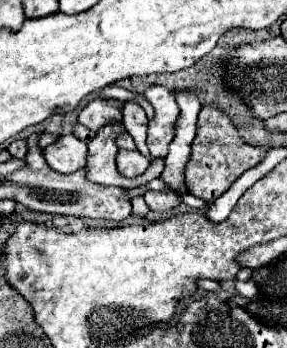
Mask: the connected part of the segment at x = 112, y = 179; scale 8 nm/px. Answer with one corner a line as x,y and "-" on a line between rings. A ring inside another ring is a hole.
118,120
114,124
106,124
98,130
96,138
88,144
88,180
96,184
110,184
120,188
136,188
140,184
147,184
160,177
165,164
163,159
154,160
144,174
135,178
122,178
116,170
116,154
118,146
116,140
120,134
124,134
124,122

